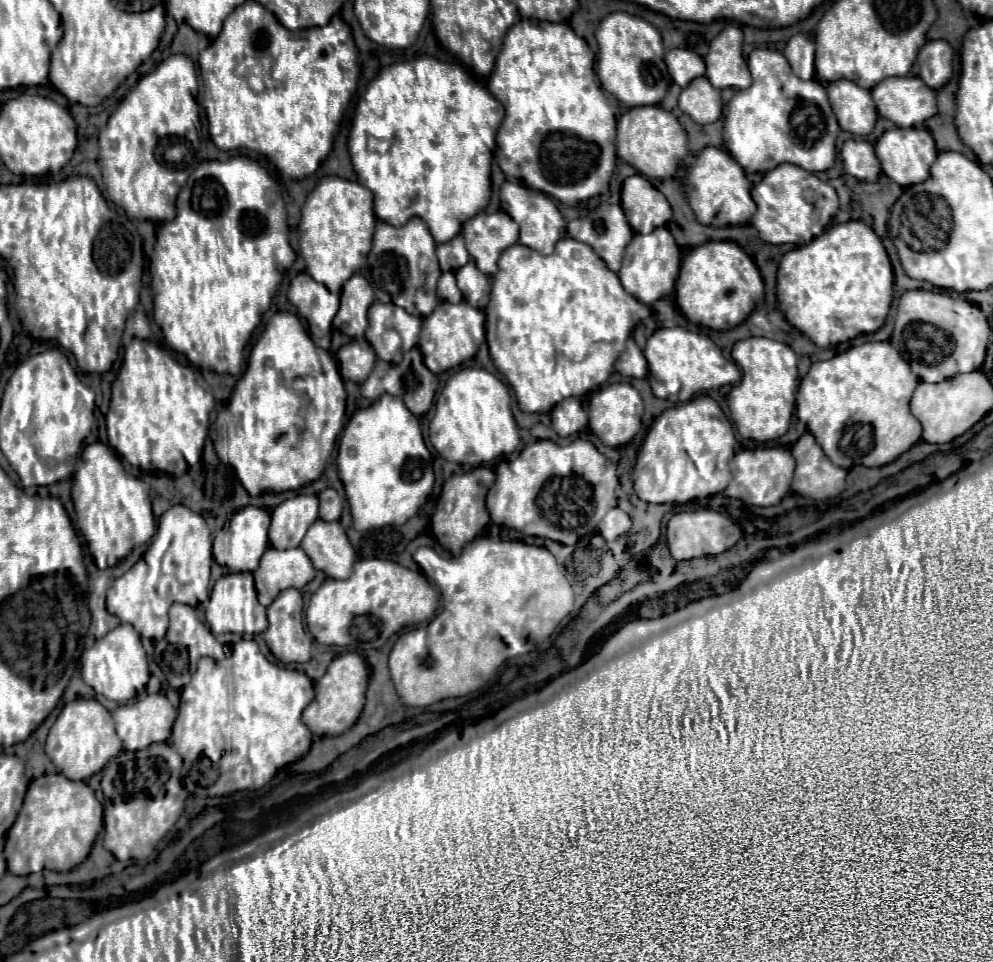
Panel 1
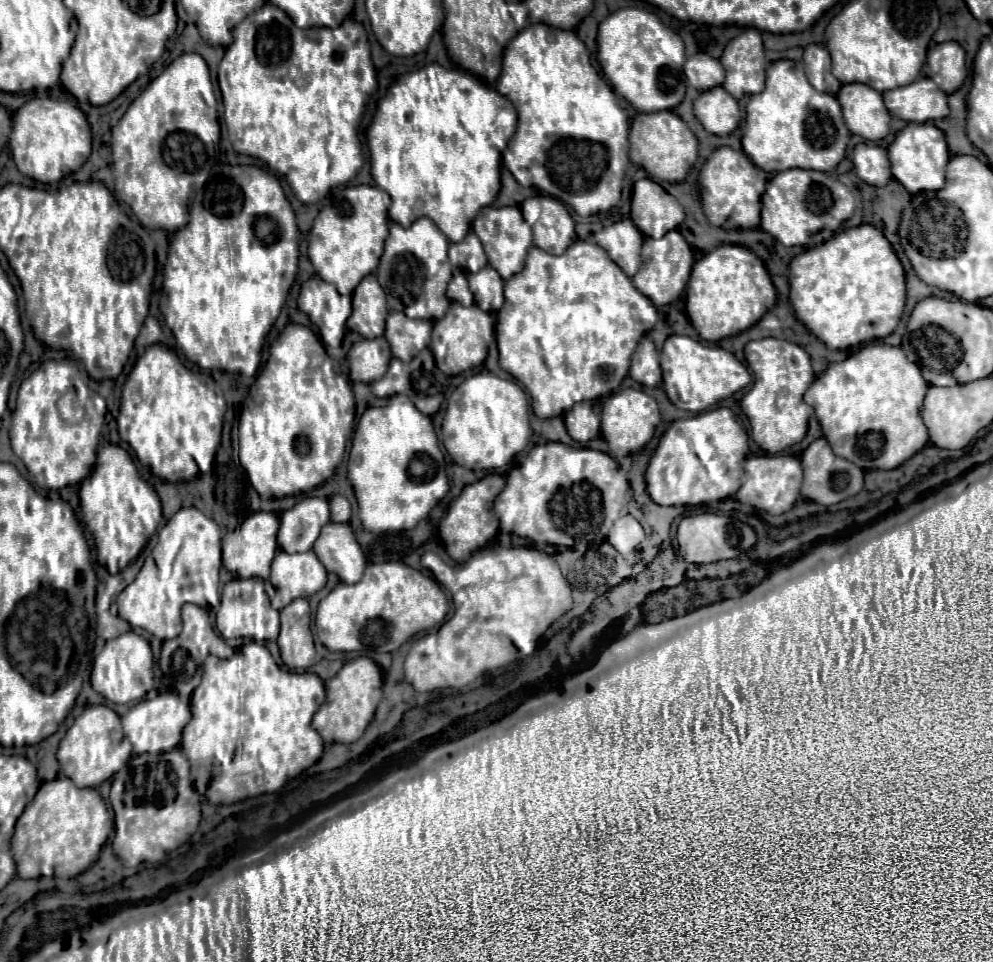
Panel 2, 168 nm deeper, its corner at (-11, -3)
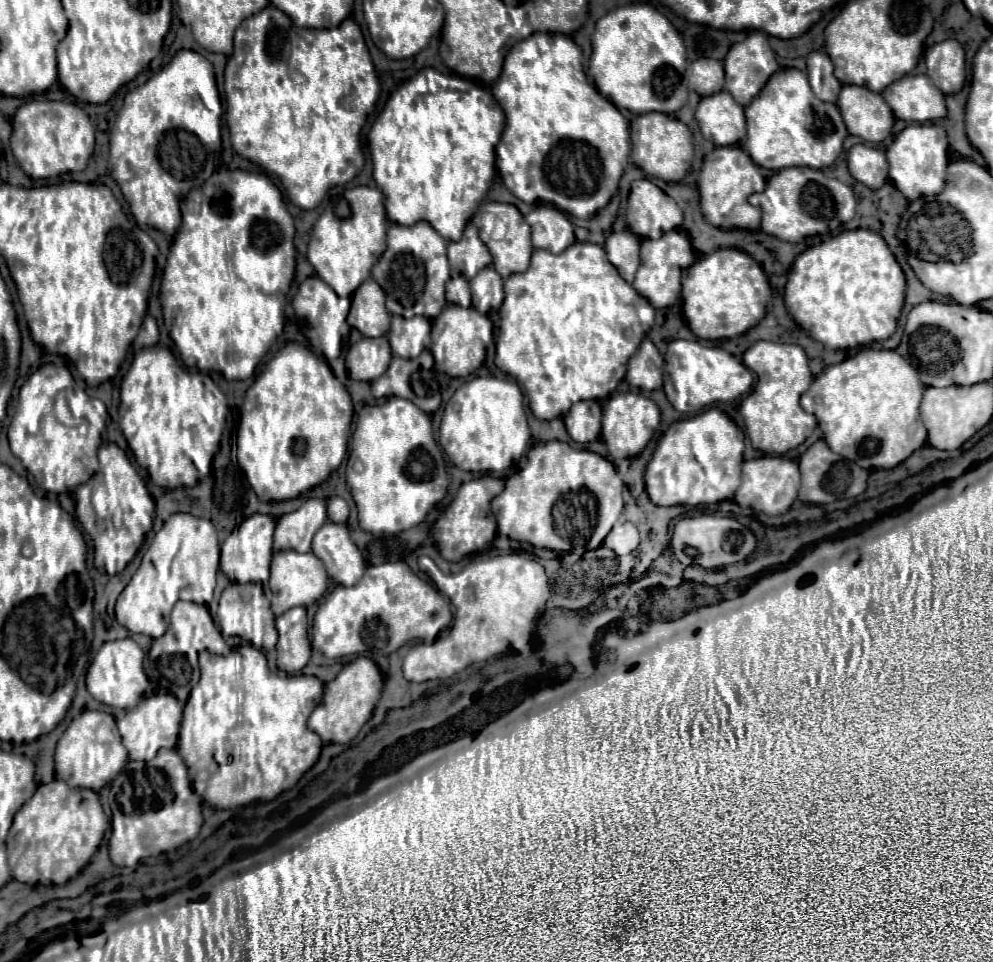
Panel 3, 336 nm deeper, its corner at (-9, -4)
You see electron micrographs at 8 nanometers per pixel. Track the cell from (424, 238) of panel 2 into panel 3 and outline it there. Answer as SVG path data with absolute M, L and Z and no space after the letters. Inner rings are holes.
M418 221L412 227L392 223L388 227L388 249L384 251L378 265L372 269L372 277L386 291L388 297L396 299L404 307L412 307L414 313L434 319L446 305L444 285L450 279L450 265L446 257L446 239L442 239L434 227L426 221Z

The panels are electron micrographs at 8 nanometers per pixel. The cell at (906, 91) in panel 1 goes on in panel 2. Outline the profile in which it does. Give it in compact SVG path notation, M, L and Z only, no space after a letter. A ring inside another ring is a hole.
M920 78L908 86L888 90L882 96L890 114L906 122L922 124L950 114L946 92L942 92L930 78Z

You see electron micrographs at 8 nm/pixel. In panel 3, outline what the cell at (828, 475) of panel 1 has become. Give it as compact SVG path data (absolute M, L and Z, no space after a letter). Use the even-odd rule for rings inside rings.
M820 439L800 457L800 473L802 473L802 487L798 491L798 499L804 503L832 503L834 495L822 489L822 477L826 471L836 463L840 455L832 453L830 447Z

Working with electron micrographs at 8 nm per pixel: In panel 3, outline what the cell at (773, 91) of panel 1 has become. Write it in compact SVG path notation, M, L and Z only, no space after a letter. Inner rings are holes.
M780 69L772 75L760 95L746 107L746 123L748 139L744 149L756 165L774 171L786 167L830 167L848 135L838 107L816 99L806 75L798 69Z

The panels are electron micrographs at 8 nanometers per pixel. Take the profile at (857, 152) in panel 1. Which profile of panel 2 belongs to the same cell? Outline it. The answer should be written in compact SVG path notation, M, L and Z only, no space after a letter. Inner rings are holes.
M856 144L852 152L852 162L858 178L872 186L886 186L892 178L888 154L876 144Z

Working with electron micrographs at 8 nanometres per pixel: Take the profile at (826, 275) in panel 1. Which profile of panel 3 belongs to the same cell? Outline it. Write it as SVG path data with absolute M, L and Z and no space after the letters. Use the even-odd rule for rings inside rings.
M854 229L854 231L842 231L838 233L836 237L816 245L816 247L810 247L806 249L804 253L800 253L790 269L790 275L788 275L788 283L786 283L786 291L784 291L784 303L786 303L786 309L788 313L794 317L794 321L814 339L814 341L820 341L832 349L854 349L854 347L862 347L862 345L870 345L872 341L884 341L888 339L894 331L896 331L896 323L898 323L898 315L902 311L902 305L904 305L904 289L906 289L906 279L904 279L904 273L898 265L898 261L894 259L892 251L888 249L886 241L882 239L880 233L874 233L874 231L868 231L868 229Z

